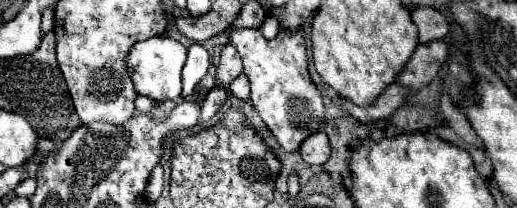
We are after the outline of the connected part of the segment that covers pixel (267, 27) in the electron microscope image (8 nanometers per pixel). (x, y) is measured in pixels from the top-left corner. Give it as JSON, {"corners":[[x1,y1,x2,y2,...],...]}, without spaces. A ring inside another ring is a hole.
{"corners":[[267,16,259,30,267,39,273,39,279,33,279,23,276,17]]}

